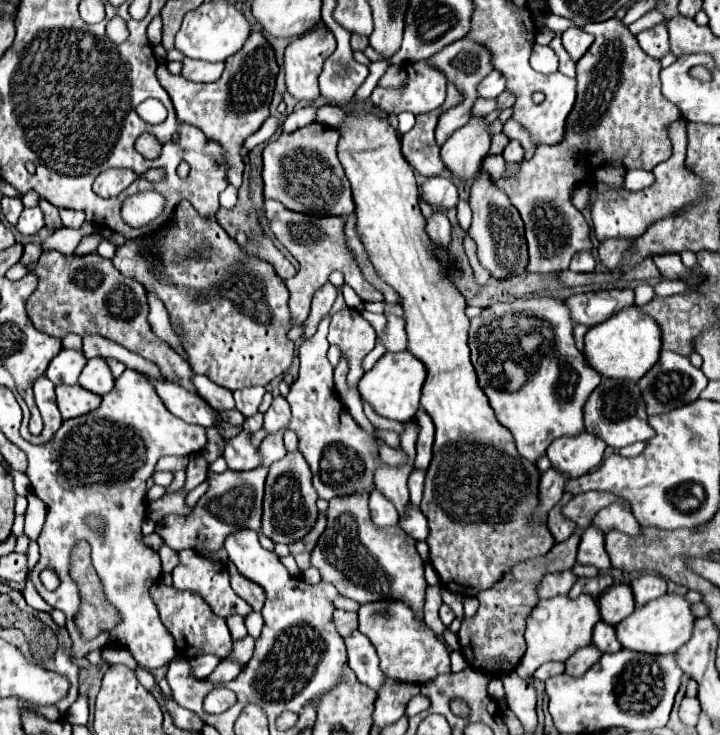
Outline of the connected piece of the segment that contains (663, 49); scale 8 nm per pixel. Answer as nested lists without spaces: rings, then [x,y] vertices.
[[[665,19],[661,23],[657,23],[655,27],[649,27],[649,29],[643,29],[639,35],[637,35],[637,41],[641,45],[641,49],[655,57],[655,59],[661,59],[665,53],[669,53],[669,37],[667,37],[667,27],[665,27]]]

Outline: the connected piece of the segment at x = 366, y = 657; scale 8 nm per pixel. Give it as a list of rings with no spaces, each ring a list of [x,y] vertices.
[[[353,631],[353,635],[345,639],[345,645],[349,655],[349,667],[353,669],[357,679],[371,691],[379,693],[387,677],[379,667],[379,657],[369,639],[365,639],[365,635],[361,635],[359,631]]]

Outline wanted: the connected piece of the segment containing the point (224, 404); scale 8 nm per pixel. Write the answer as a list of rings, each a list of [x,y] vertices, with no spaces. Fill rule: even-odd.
[[[193,375],[191,383],[195,385],[197,393],[213,407],[213,409],[233,409],[235,401],[233,401],[233,393],[221,385],[215,385],[211,379],[207,379],[205,375]]]

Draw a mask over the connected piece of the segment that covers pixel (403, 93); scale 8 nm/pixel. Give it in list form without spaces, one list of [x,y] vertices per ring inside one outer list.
[[[425,59],[415,61],[405,69],[408,76],[407,85],[399,89],[377,87],[371,93],[371,103],[389,115],[399,115],[403,111],[421,115],[441,107],[447,89],[445,73],[429,65],[429,61]]]

